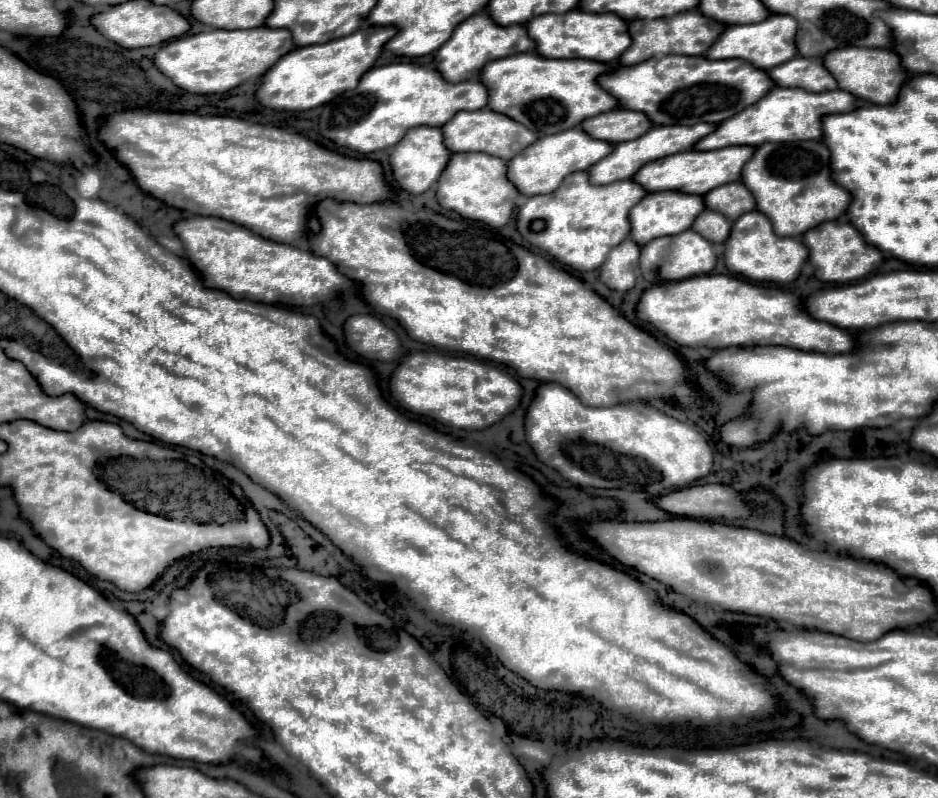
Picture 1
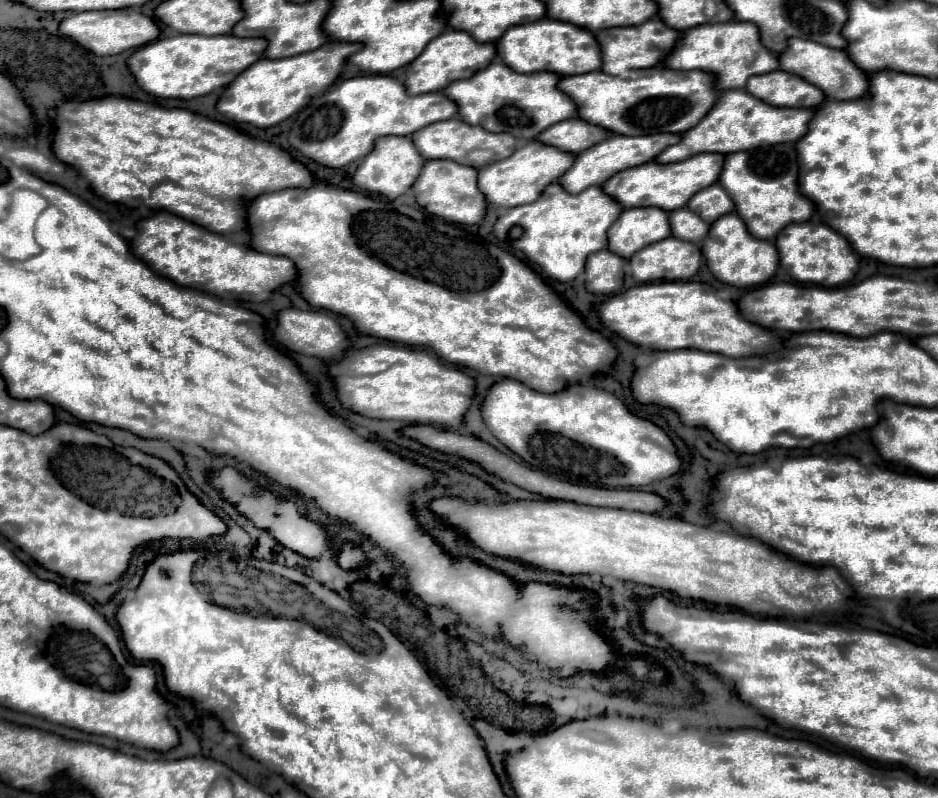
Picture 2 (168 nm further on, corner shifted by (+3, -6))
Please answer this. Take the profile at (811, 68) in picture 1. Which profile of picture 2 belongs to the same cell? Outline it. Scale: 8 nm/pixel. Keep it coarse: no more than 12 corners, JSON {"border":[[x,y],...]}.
{"border":[[783,70],[751,76],[745,90],[779,108],[815,108],[817,86]]}

